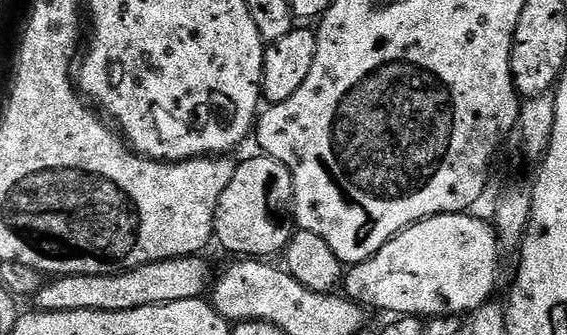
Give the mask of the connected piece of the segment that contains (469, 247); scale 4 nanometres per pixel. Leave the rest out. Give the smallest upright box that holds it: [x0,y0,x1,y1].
[341,212,501,319]

